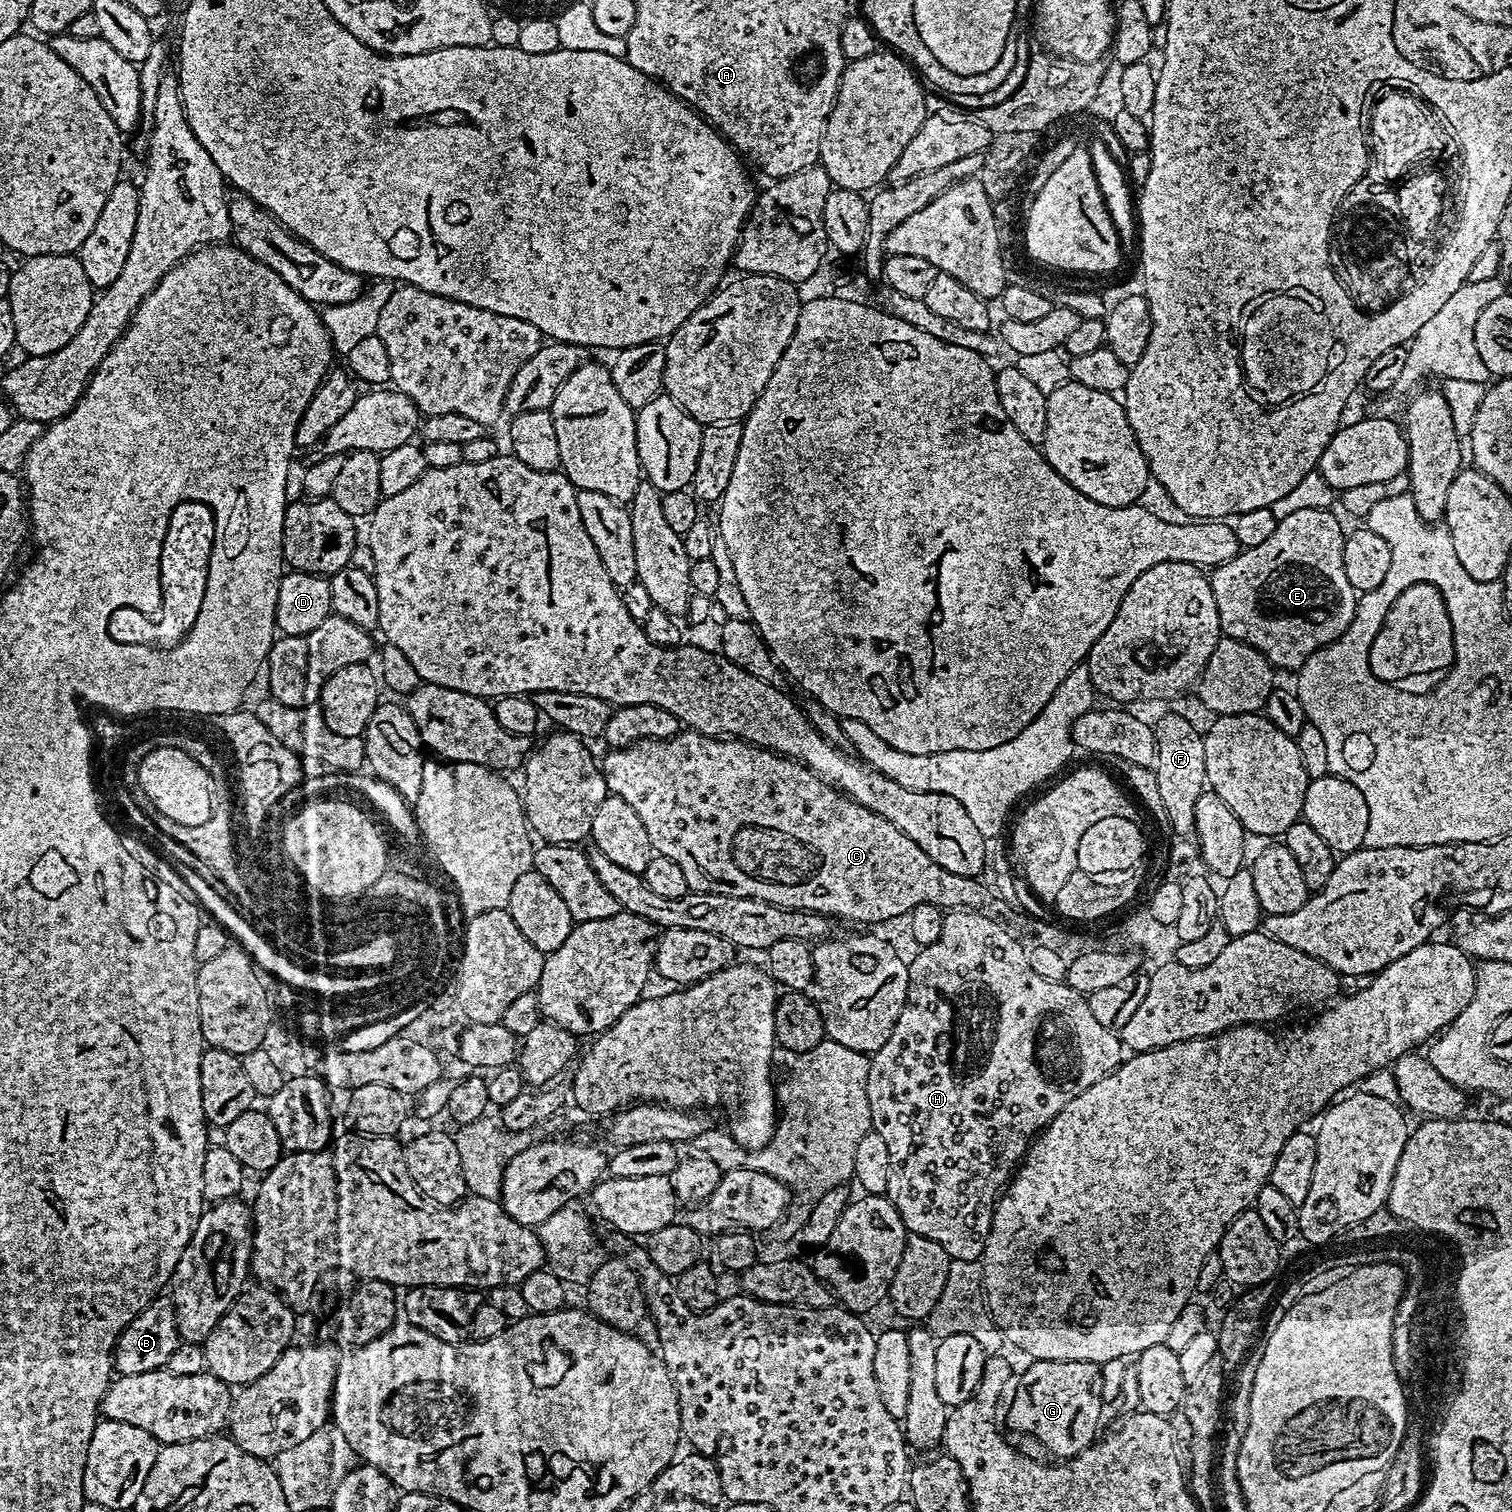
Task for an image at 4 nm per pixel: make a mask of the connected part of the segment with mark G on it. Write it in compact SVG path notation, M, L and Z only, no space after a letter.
M1032 1360L1029 1365L1020 1380L1020 1389L1017 1390L1012 1405L1009 1408L1007 1405L1006 1408L1009 1426L1033 1436L1052 1455L1049 1457L1077 1456L1079 1452L1096 1443L1098 1433L1101 1431L1100 1419L1104 1416L1104 1399L1106 1399L1101 1365L1094 1362L1058 1362L1057 1360Z

